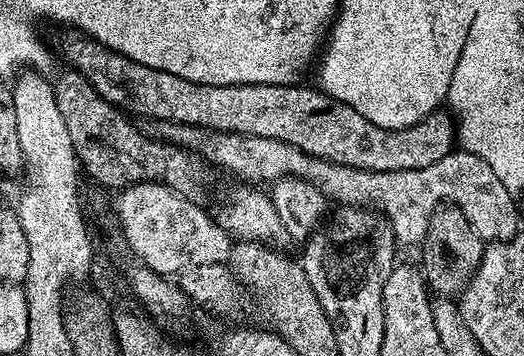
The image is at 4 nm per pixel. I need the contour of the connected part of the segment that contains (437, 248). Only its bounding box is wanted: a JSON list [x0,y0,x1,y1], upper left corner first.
[420,205,484,297]

